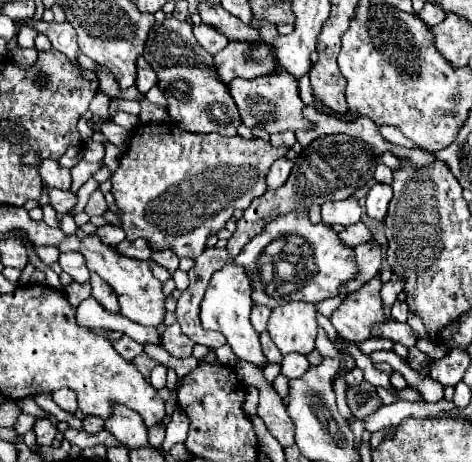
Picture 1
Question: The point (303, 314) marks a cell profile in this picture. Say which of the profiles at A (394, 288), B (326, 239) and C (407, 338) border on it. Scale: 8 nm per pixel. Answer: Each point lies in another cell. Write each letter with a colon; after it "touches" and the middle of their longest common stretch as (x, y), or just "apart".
A: apart
B: touches (294, 301)
C: apart

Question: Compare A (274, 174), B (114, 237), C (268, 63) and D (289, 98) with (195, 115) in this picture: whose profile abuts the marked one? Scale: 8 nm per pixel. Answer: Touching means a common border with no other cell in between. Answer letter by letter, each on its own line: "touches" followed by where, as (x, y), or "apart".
A: apart
B: apart
C: touches (215, 71)
D: touches (235, 103)

